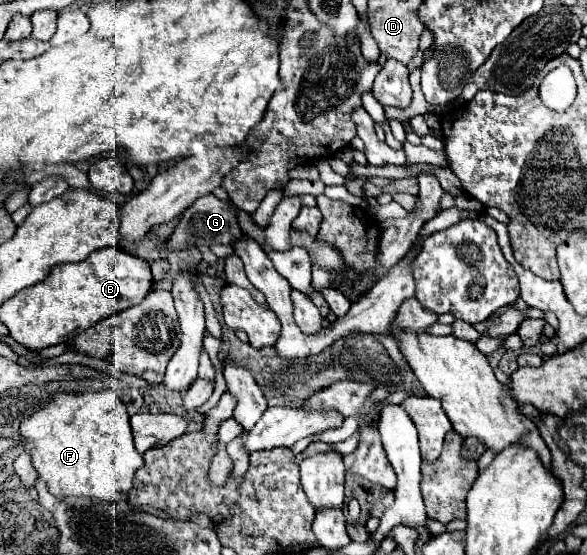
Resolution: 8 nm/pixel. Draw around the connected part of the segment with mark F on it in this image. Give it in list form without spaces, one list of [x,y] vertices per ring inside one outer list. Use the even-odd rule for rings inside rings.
[[[59,392],[43,410],[21,422],[19,434],[27,440],[33,466],[53,496],[128,502],[131,482],[135,470],[143,466],[143,456],[133,446],[127,408],[113,392]]]

